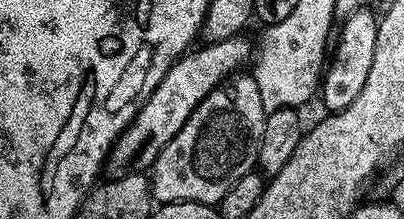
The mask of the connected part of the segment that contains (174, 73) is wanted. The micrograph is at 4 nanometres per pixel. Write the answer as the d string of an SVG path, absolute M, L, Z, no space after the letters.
M237 36L221 42L200 44L181 54L166 72L166 76L162 76L158 88L154 88L148 101L132 117L132 123L117 136L106 159L107 169L112 169L111 173L119 176L135 171L137 167L151 168L162 148L166 148L166 144L170 144L170 140L178 136L178 128L182 128L182 124L190 120L190 112L194 112L194 108L198 108L198 104L206 100L215 86L233 77L248 57L248 61L253 57L253 43L251 46L246 39L247 37Z

